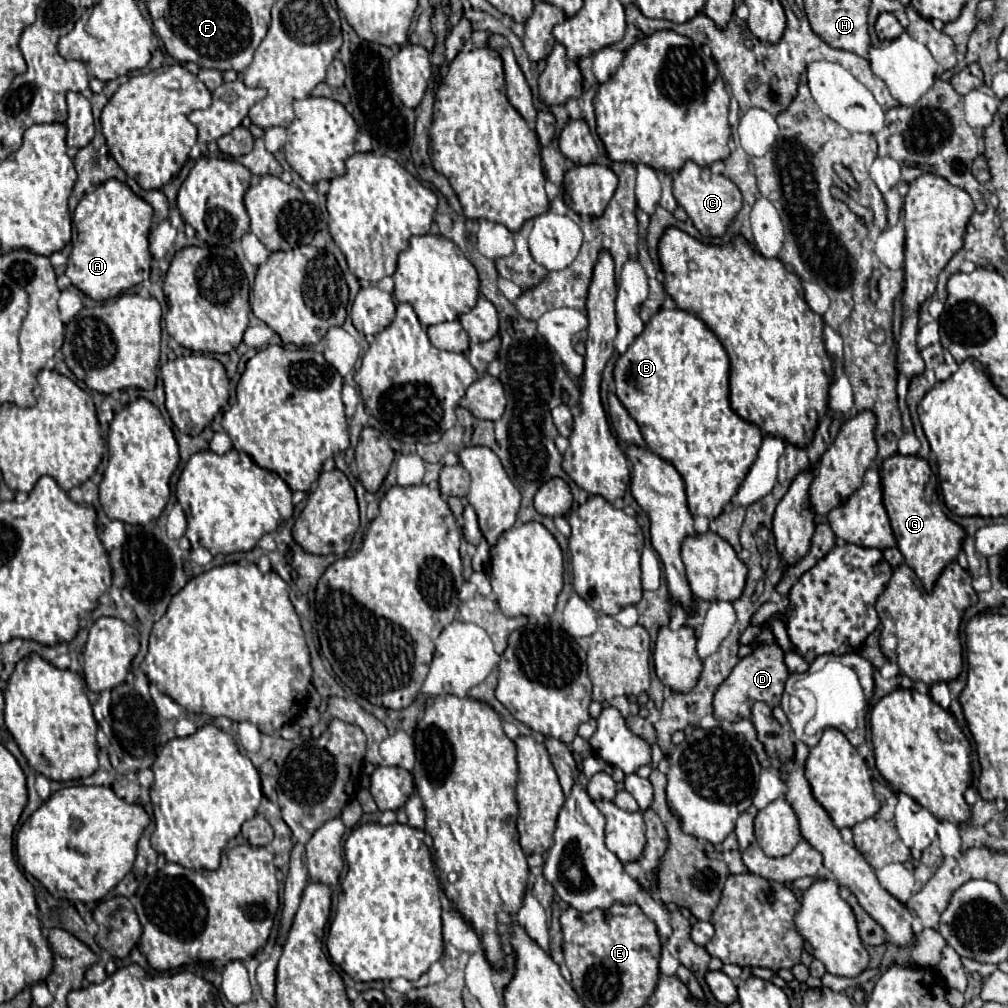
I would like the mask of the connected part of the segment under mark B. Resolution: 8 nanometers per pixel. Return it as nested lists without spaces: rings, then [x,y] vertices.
[[[662,308],[658,314],[654,314],[644,326],[644,332],[614,364],[616,396],[638,422],[646,446],[660,458],[668,460],[682,476],[690,514],[706,516],[710,520],[714,520],[732,500],[750,466],[754,464],[762,444],[760,428],[742,420],[730,406],[728,370],[728,354],[716,334],[700,318],[678,308]]]

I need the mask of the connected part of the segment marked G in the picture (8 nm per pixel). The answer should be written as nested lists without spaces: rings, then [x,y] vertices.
[[[902,454],[888,456],[882,462],[880,476],[882,476],[882,490],[884,490],[884,506],[892,522],[892,530],[894,530],[898,548],[904,556],[904,562],[916,572],[924,590],[932,590],[936,578],[940,576],[940,570],[948,562],[956,560],[962,548],[960,542],[964,538],[964,530],[962,526],[952,522],[942,512],[942,508],[938,508],[940,502],[926,500],[926,482],[930,480],[932,470],[924,458],[902,456]]]

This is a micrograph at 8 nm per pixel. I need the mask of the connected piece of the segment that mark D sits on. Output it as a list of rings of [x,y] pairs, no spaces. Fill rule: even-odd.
[[[762,630],[762,634],[754,640],[754,644],[758,644],[754,648],[754,652],[746,658],[742,658],[732,674],[720,684],[720,688],[714,694],[712,700],[712,708],[714,708],[714,718],[716,720],[728,720],[728,722],[736,722],[740,716],[742,718],[750,718],[750,708],[752,702],[768,702],[768,706],[778,706],[782,692],[784,692],[784,682],[788,678],[788,670],[784,666],[784,652],[782,648],[776,644],[774,636],[770,630]]]

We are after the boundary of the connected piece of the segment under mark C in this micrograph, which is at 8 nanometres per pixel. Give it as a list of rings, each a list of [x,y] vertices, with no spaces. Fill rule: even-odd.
[[[686,162],[678,174],[674,174],[674,198],[686,210],[694,226],[704,236],[722,236],[742,206],[742,194],[738,186],[722,174],[712,174],[710,168],[702,168],[696,162]]]

